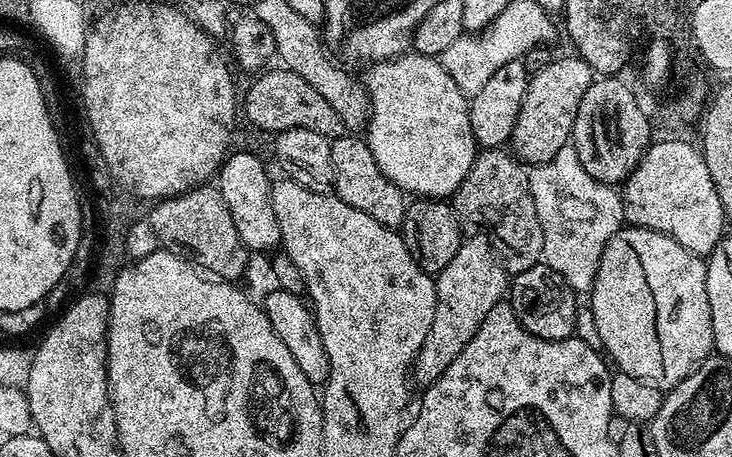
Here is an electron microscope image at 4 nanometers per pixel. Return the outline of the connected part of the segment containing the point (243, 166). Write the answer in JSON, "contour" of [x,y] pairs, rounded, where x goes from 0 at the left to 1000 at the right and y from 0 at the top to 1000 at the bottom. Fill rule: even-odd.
{"contour":[[[320,333],[301,361],[298,379],[301,431],[306,435],[309,451],[314,460],[314,477],[320,477],[320,503],[325,503],[325,521],[331,521],[333,540],[346,554],[366,549],[366,554],[370,554],[373,549],[370,543],[383,534],[383,497],[380,495],[380,477],[374,468],[374,451],[372,449],[372,403],[369,392],[366,394],[366,376],[361,370],[359,354],[347,335]]]}

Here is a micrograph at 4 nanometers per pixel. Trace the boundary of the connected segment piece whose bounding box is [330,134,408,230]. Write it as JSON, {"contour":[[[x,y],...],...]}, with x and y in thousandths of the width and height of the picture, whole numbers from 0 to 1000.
{"contour":[[[471,293],[452,309],[454,326],[451,346],[456,363],[458,427],[464,431],[467,442],[484,451],[484,460],[495,460],[495,468],[505,468],[511,486],[522,495],[541,503],[551,492],[552,470],[557,457],[553,422],[511,354],[511,337],[505,337],[505,319],[501,304],[492,293]]]}

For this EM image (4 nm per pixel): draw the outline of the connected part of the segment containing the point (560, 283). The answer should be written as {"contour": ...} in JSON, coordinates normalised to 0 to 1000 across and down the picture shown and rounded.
{"contour":[[[746,575],[704,597],[697,613],[697,663],[708,705],[724,731],[742,744],[780,744],[787,724],[788,641]]]}

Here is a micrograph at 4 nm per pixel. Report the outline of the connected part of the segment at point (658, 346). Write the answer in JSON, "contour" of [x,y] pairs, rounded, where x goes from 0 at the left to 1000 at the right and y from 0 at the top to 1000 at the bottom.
{"contour":[[[867,495],[848,497],[847,505],[839,512],[839,521],[833,521],[833,530],[828,538],[828,547],[822,556],[822,573],[817,582],[817,600],[814,615],[809,621],[806,641],[806,672],[811,687],[811,705],[817,711],[817,733],[822,737],[825,751],[825,770],[833,781],[835,794],[840,799],[846,812],[861,818],[866,827],[880,832],[884,840],[903,853],[917,853],[929,842],[934,829],[945,814],[949,814],[969,779],[974,777],[975,755],[973,748],[973,689],[970,687],[970,661],[964,643],[964,600],[967,597],[966,575],[949,551],[937,547],[926,530],[921,530],[921,521],[907,516],[902,508],[895,508],[887,499],[872,499]]]}

